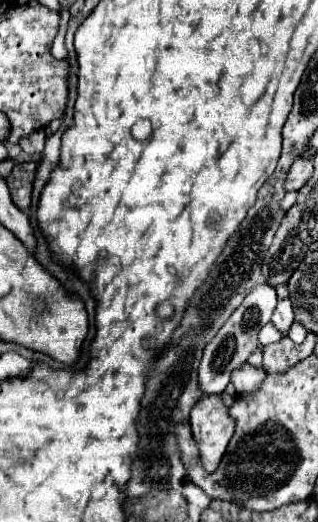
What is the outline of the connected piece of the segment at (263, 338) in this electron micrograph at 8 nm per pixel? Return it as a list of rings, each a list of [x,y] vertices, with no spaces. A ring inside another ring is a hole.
[[[266,323],[260,333],[258,333],[258,339],[260,339],[260,345],[270,345],[270,343],[276,343],[280,341],[282,333],[278,333],[278,329],[272,325],[272,323]]]

